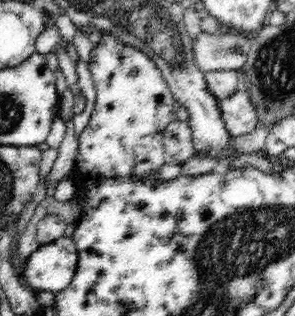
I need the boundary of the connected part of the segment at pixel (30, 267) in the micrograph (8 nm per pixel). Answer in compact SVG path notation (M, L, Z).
M61 237L55 241L41 246L31 253L31 256L25 261L21 273L25 278L24 284L31 287L34 293L40 291L51 291L57 293L70 287L70 283L75 275L78 265L78 250L73 238Z

